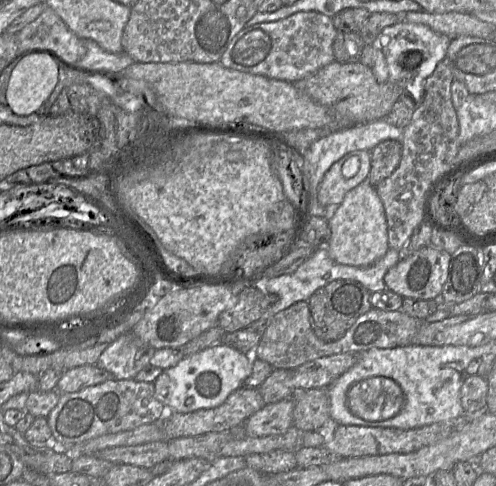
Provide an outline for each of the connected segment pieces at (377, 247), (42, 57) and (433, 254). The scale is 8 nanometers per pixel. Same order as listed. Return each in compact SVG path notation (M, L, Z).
M369 180L350 190L329 219L331 237L327 250L332 260L339 264L368 267L383 258L389 247L387 221L383 203Z
M45 51L14 60L6 91L7 106L20 116L38 112L58 84L59 71L58 61Z
M425 246L392 266L384 276L385 285L403 298L439 299L450 261L448 252Z

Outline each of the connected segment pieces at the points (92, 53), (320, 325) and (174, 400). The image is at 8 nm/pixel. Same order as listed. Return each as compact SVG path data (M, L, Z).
M82 40L86 47L86 54L79 62L70 62L77 69L110 75L113 72L119 73L134 63L132 57L125 52L119 54L109 53L93 40Z
M335 280L317 289L307 301L315 335L325 342L340 339L361 315L372 309L371 294L355 280Z
M216 344L197 353L184 357L175 366L162 371L153 382L157 400L165 406L165 411L187 413L199 409L215 408L220 406L236 389L243 386L244 381L252 373L253 357L242 353L225 344Z

